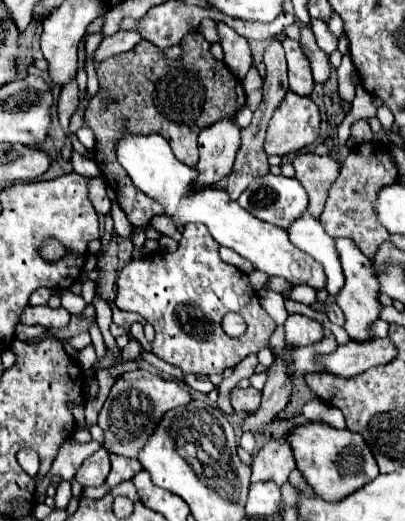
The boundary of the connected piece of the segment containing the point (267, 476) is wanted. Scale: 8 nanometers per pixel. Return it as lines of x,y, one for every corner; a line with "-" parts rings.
268,441
252,461
252,483
274,481
282,487
292,469
296,469
296,463
288,443

